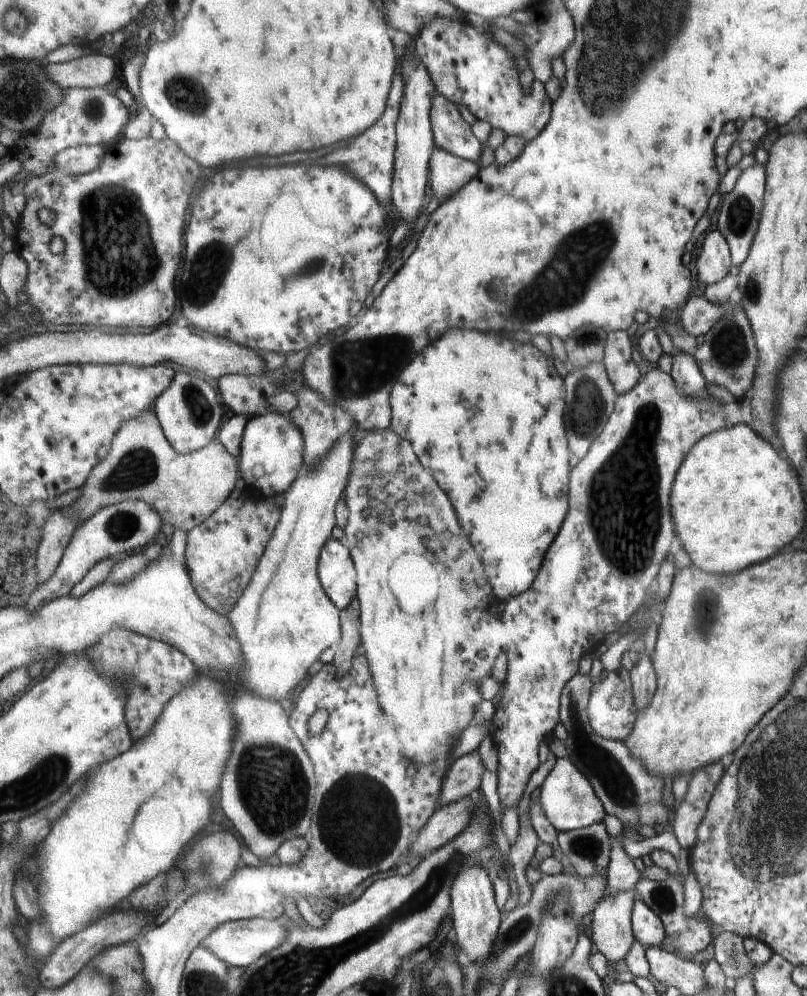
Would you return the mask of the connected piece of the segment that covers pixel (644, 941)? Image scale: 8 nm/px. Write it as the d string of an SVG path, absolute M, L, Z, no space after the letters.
M638 896L636 900L634 900L631 921L634 938L636 938L644 948L658 947L666 938L662 921L653 910L648 908L644 900Z

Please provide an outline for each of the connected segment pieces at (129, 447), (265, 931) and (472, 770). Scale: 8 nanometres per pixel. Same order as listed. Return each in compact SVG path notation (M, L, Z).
M150 409L120 428L110 454L96 466L82 496L69 509L83 525L103 508L125 500L145 500L162 514L164 523L190 531L203 525L239 485L239 459L220 439L194 454L180 454L160 424L159 414Z
M265 918L240 919L239 921L222 924L220 928L214 930L204 940L202 946L210 948L210 952L214 952L218 958L222 958L224 962L228 962L231 966L246 968L258 961L259 957L263 957L278 948L286 940L286 926L282 922L284 918L276 920L266 920Z
M478 751L451 761L440 788L440 805L446 806L480 789L484 764Z

